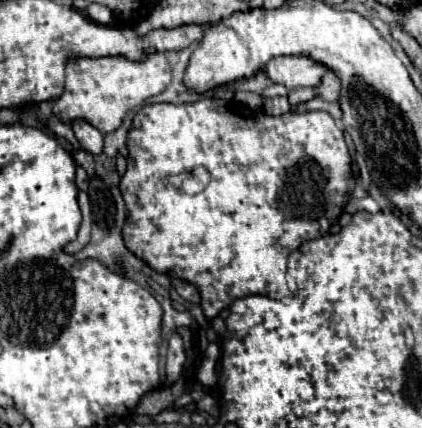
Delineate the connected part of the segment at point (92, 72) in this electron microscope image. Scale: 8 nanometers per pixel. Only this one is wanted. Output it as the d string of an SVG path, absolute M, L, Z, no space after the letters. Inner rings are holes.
M154 53L142 63L134 63L124 57L70 59L66 65L64 95L54 101L52 113L66 125L72 125L74 121L88 121L106 135L122 125L122 119L130 109L138 107L148 97L164 91L170 81L172 71L162 53Z

